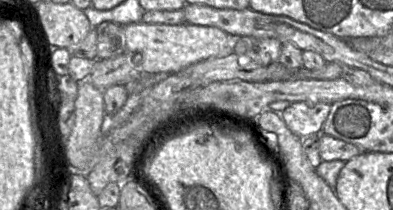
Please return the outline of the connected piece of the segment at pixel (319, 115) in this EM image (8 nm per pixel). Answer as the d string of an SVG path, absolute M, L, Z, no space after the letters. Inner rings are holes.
M293 102L281 114L287 127L297 136L304 138L320 135L332 104Z

